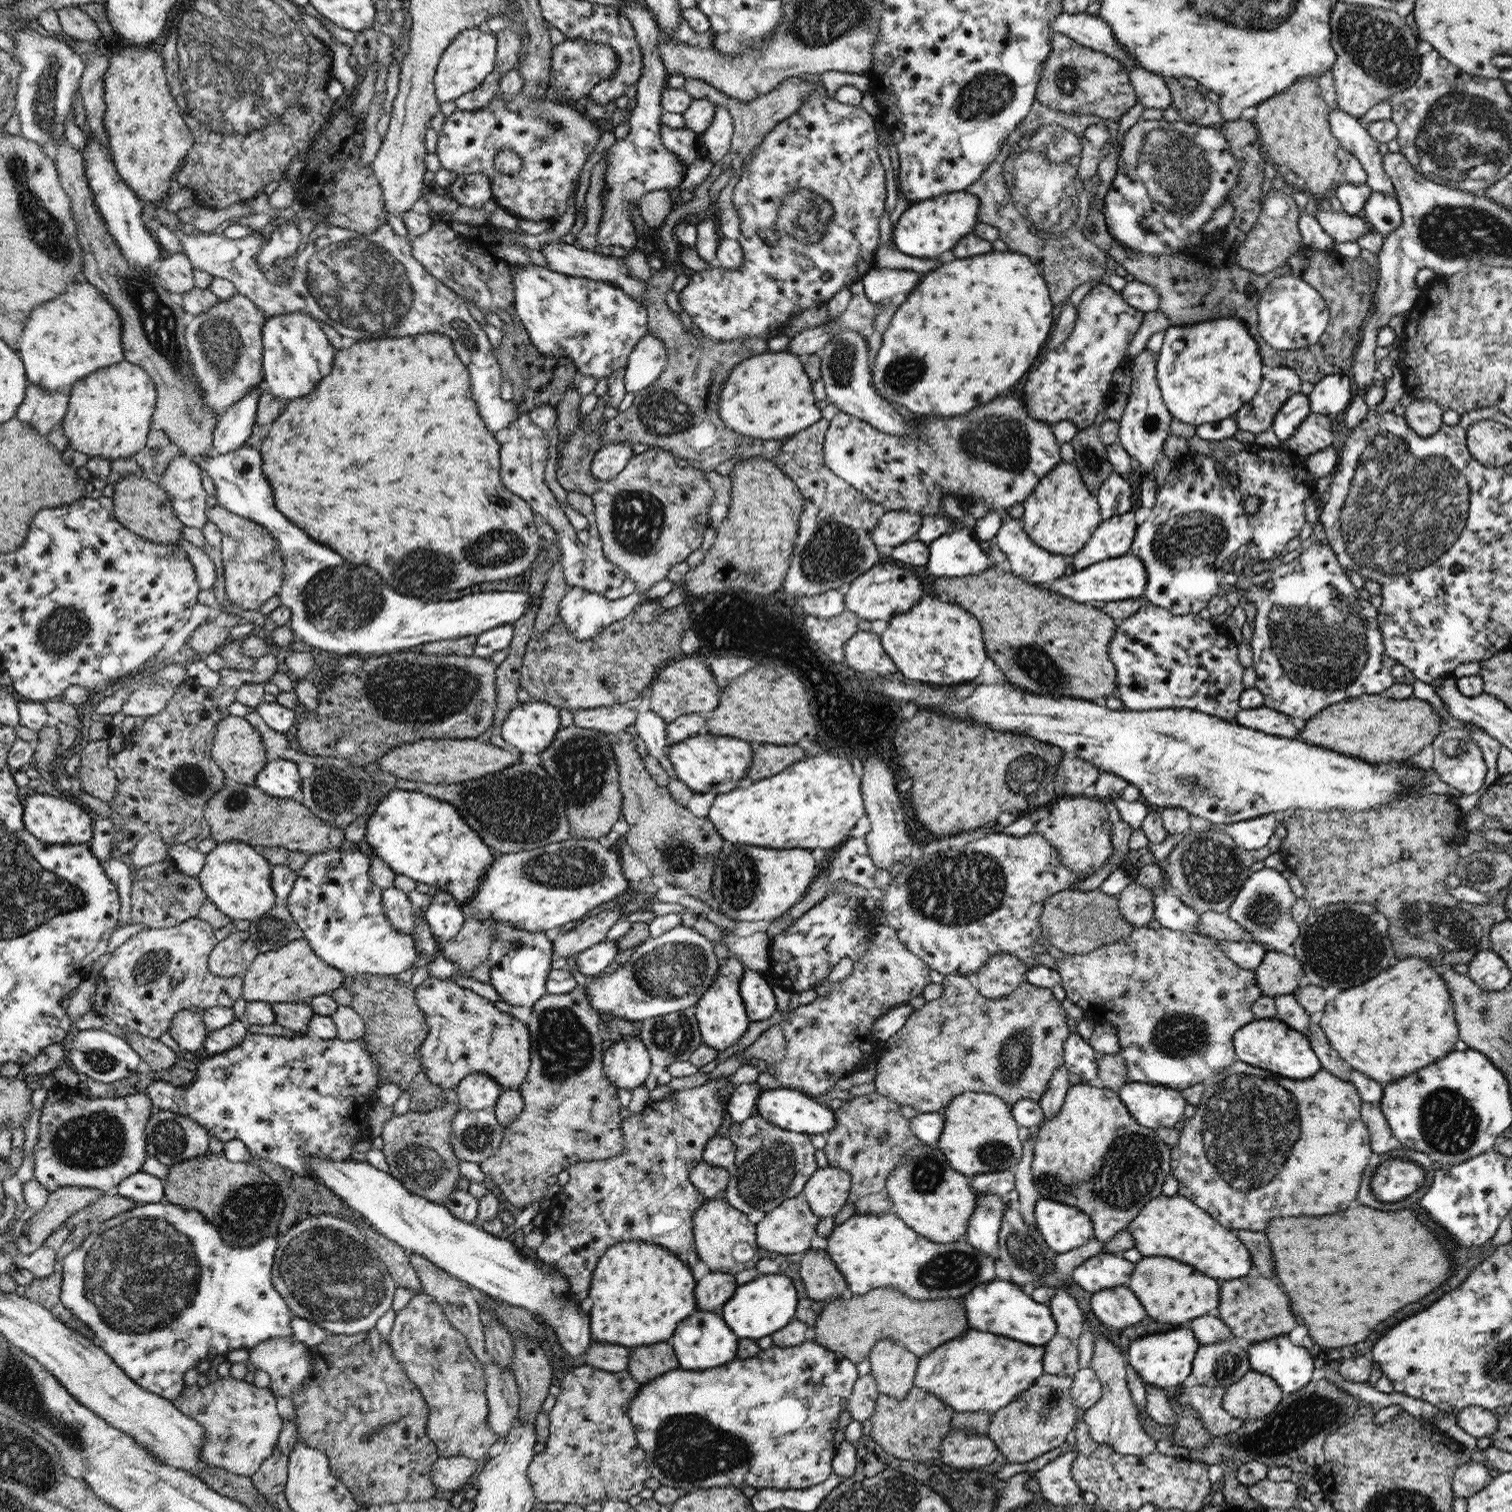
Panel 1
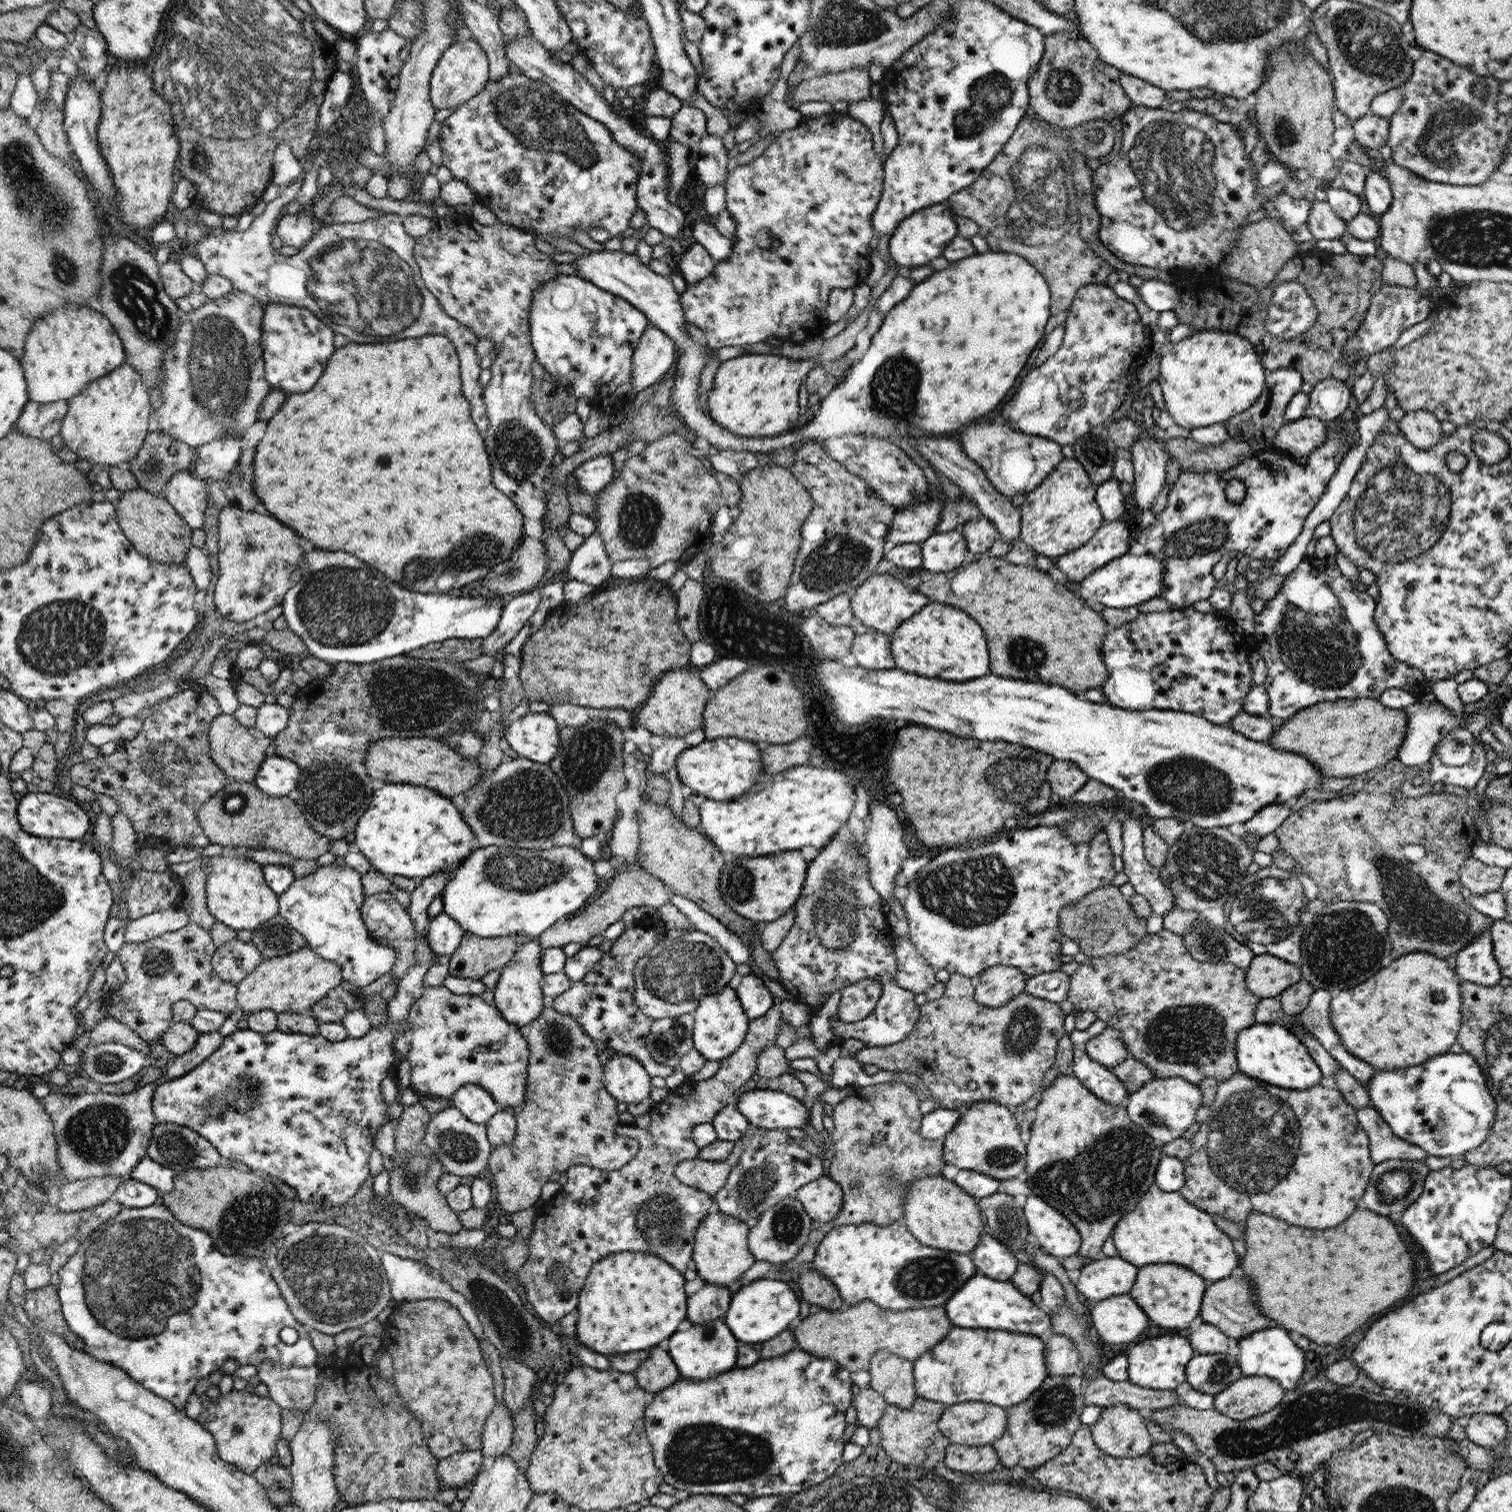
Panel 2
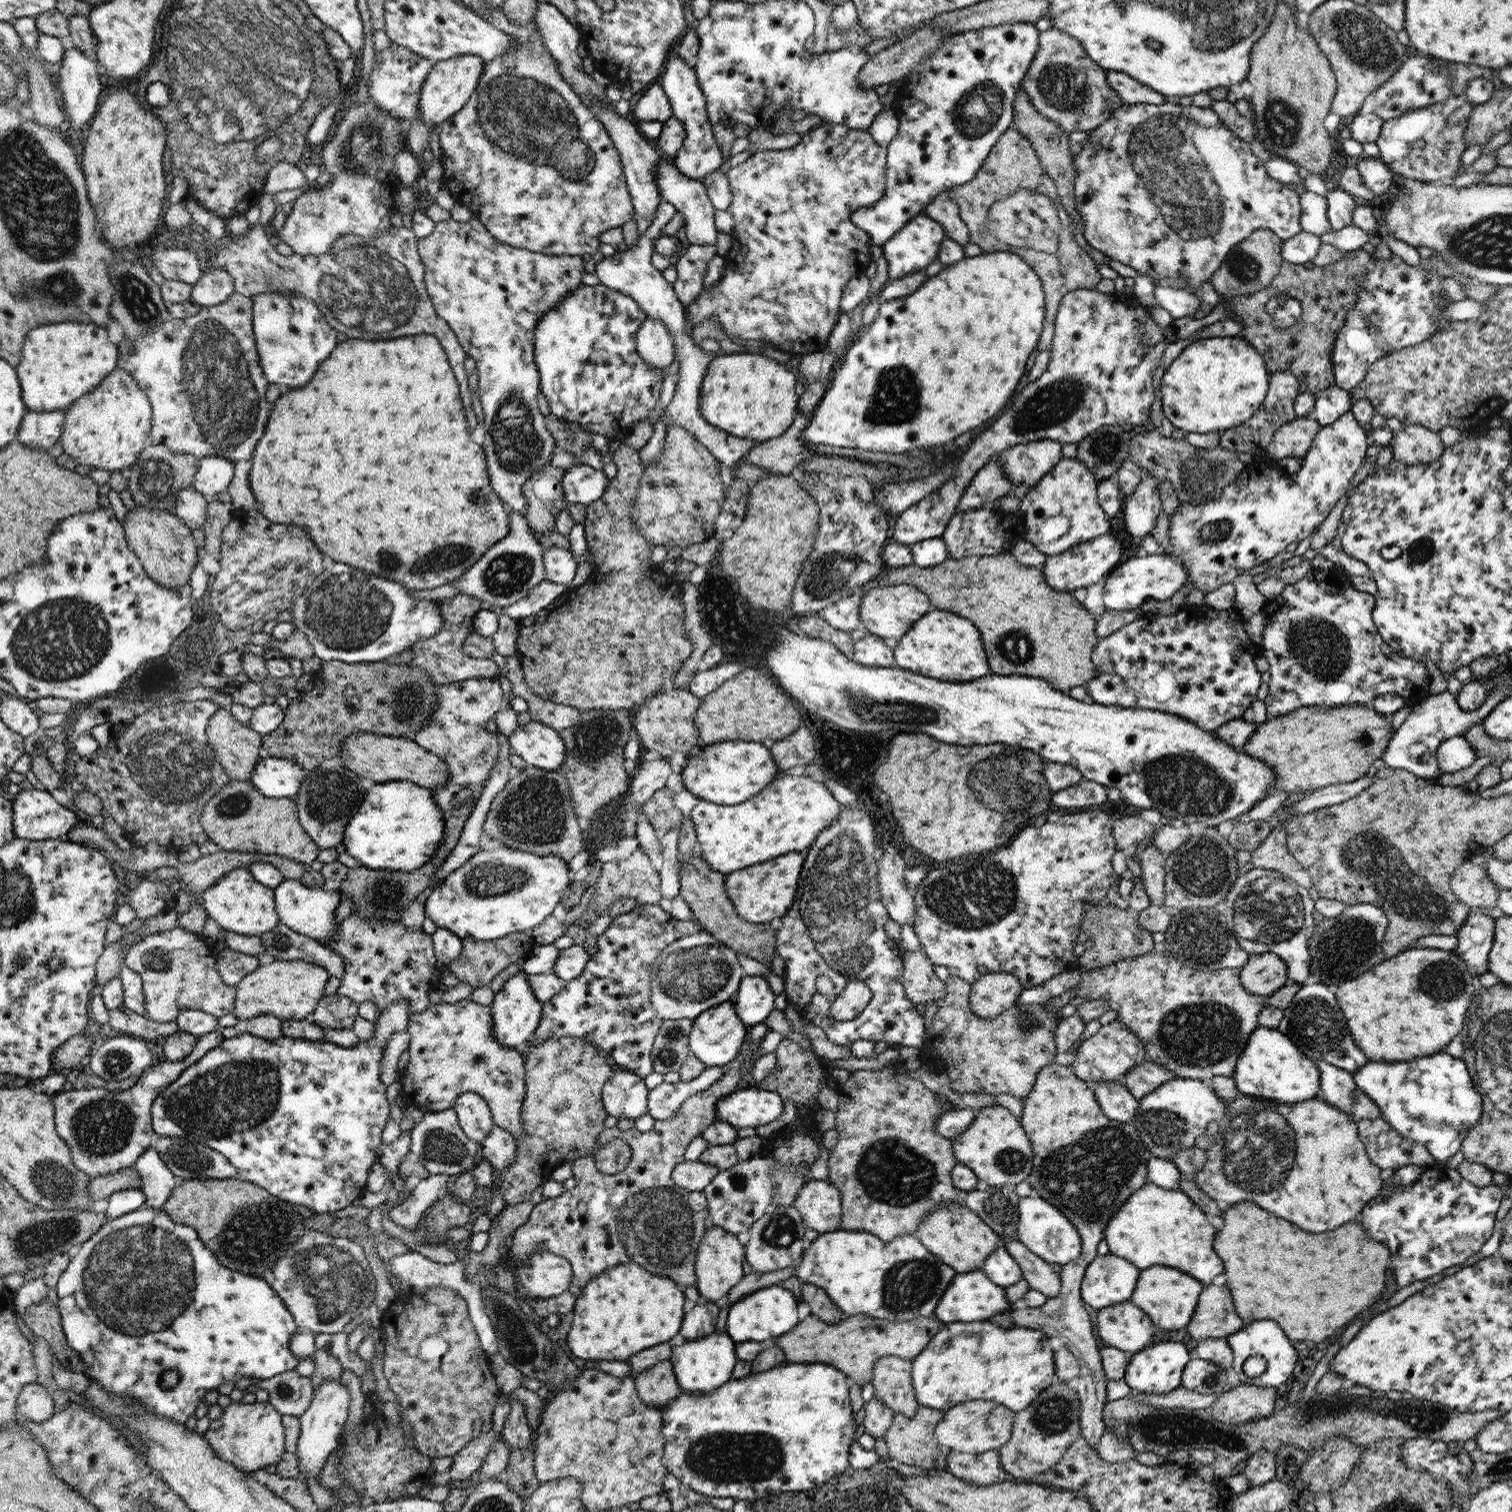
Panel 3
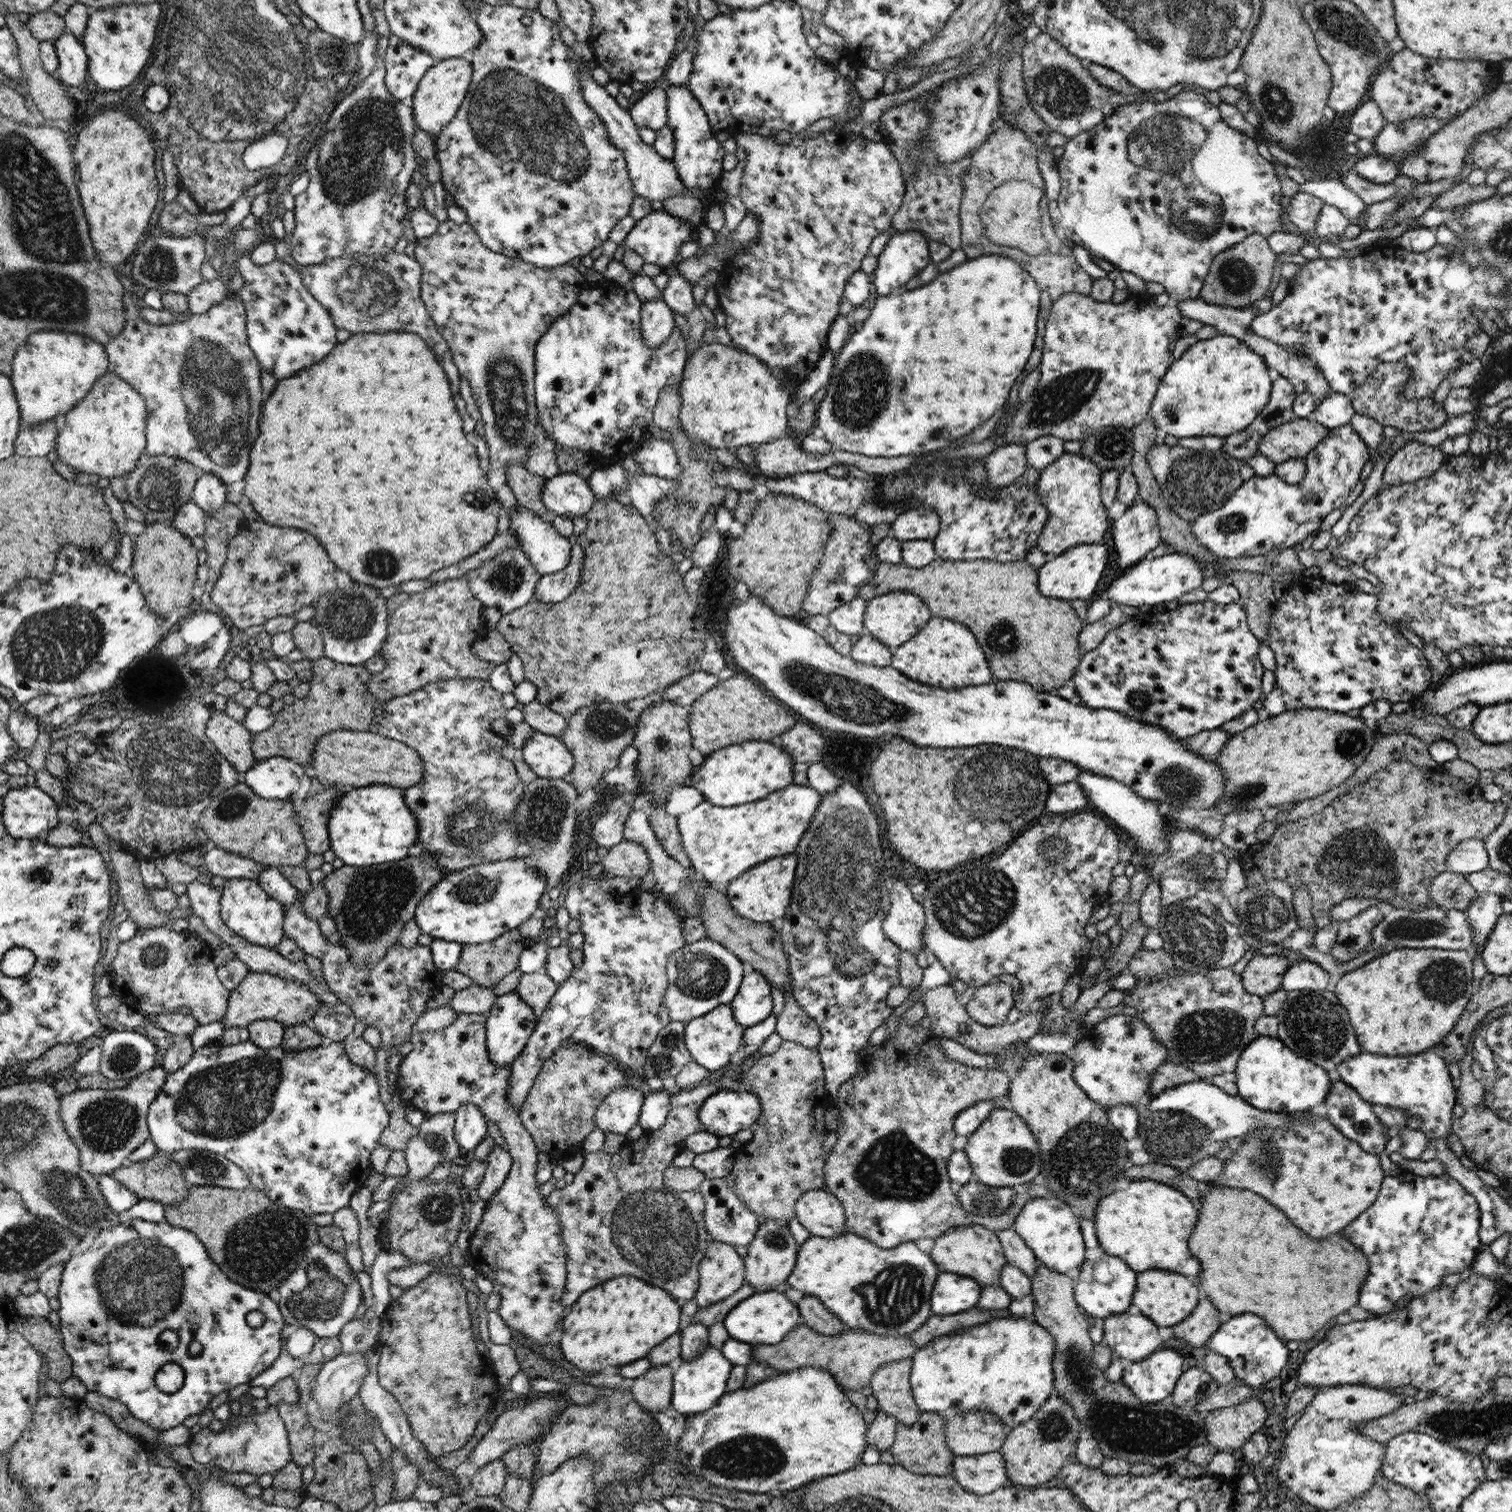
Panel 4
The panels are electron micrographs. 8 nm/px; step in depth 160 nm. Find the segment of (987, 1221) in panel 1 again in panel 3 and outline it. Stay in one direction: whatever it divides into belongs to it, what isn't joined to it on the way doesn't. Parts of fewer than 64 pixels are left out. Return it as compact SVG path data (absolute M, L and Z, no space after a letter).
M1001 1245L996 1251L992 1251L982 1267L983 1274L994 1284L1006 1288L1022 1281L1022 1274L1018 1263L1013 1256Z

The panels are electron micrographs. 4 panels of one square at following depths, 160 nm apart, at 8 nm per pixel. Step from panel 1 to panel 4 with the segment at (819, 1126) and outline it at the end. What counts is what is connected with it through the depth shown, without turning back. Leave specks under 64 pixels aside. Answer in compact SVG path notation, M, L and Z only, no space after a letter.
M722 1089L703 1100L699 1119L706 1132L732 1136L757 1122L762 1112L762 1104L755 1094L743 1089Z

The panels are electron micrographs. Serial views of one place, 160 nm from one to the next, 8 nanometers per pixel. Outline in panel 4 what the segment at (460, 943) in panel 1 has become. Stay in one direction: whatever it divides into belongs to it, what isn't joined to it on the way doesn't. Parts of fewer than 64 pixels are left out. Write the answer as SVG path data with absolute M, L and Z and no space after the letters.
M516 929L505 932L490 943L463 944L455 969L469 976L474 983L493 988L518 968L519 956L531 942Z

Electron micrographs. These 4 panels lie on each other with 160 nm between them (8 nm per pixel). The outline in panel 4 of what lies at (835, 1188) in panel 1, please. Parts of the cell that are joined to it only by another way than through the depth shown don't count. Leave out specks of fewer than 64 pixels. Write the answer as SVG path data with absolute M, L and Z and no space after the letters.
M826 1189L809 1190L795 1204L795 1216L813 1236L840 1237L847 1231L842 1202Z

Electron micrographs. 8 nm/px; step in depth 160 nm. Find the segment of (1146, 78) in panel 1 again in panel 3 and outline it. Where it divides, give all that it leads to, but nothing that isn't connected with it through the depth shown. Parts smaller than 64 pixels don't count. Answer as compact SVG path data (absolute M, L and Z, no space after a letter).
M1110 70L1106 72L1106 77L1106 81L1118 93L1124 104L1144 103L1161 105L1164 103L1164 95L1140 84L1140 82L1131 78L1128 74Z

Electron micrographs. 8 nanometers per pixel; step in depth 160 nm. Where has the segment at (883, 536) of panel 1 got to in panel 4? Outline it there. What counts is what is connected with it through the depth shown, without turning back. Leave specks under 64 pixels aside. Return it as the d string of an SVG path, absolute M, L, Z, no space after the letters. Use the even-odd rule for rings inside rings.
M1067 293L1054 302L1045 322L1044 350L1039 384L1028 401L1013 412L997 431L1004 444L1028 444L1040 436L1057 436L1064 442L1083 441L1099 428L1121 426L1132 429L1150 412L1158 383L1171 365L1168 346L1180 336L1180 312L1174 303L1157 306L1152 301L1138 305L1128 299L1122 304L1097 302L1090 296ZM929 506L909 508L891 522L891 535L901 542L930 540L940 530L938 513Z

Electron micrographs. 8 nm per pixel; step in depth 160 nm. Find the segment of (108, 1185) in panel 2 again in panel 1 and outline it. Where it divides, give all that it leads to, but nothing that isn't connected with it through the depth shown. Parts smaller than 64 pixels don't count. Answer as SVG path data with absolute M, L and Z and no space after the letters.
M60 1187L50 1191L47 1203L27 1220L22 1234L16 1238L21 1254L30 1255L43 1247L49 1235L62 1227L63 1222L75 1212L96 1202L103 1190L86 1187Z

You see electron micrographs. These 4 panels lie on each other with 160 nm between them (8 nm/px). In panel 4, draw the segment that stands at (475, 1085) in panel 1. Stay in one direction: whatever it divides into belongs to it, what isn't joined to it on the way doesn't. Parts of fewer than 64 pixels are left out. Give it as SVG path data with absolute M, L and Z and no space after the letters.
M463 1104L455 1114L454 1138L464 1150L475 1150L489 1134L487 1117L475 1104Z

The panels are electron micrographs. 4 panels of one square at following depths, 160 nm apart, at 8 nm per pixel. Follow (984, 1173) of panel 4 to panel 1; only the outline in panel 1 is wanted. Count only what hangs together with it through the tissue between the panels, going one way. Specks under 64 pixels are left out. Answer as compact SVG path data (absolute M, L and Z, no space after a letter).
M963 1092L953 1098L942 1113L945 1125L937 1143L953 1169L969 1178L980 1173L1015 1170L1022 1158L1023 1142L1018 1137L1019 1124L1014 1120L1011 1108L999 1096L985 1092Z

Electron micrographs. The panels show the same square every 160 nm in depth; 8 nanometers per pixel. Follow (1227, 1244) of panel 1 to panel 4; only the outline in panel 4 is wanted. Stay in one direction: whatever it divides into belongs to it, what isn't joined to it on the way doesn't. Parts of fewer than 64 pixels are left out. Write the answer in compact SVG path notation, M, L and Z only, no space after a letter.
M1141 1176L1126 1188L1102 1197L1093 1218L1100 1247L1106 1254L1122 1258L1137 1274L1160 1268L1184 1276L1196 1276L1200 1272L1200 1262L1188 1250L1188 1236L1196 1226L1196 1220L1198 1210L1187 1196L1149 1176Z

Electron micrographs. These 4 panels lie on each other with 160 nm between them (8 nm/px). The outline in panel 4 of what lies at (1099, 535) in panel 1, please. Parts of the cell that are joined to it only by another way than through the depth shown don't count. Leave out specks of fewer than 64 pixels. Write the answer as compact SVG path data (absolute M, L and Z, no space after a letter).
M1104 543L1078 544L1070 550L1062 552L1056 558L1049 557L1048 560L1038 569L1039 591L1048 598L1058 598L1073 601L1077 598L1087 600L1094 594L1106 566L1113 553L1112 546Z

